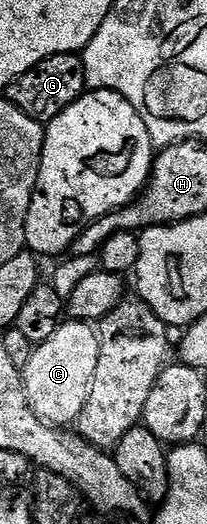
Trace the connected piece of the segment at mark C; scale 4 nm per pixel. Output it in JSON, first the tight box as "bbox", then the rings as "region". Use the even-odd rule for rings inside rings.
{"bbox":[21,320,99,427],"region":[[[64,320],[57,331],[49,335],[49,339],[38,342],[33,359],[29,359],[21,371],[25,395],[35,416],[56,427],[70,426],[67,425],[70,421],[71,424],[78,422],[85,399],[89,399],[89,387],[97,371],[98,354],[99,334],[96,326],[86,321]]]}

